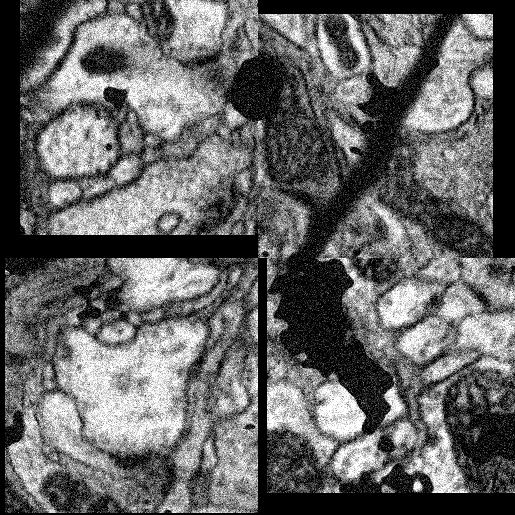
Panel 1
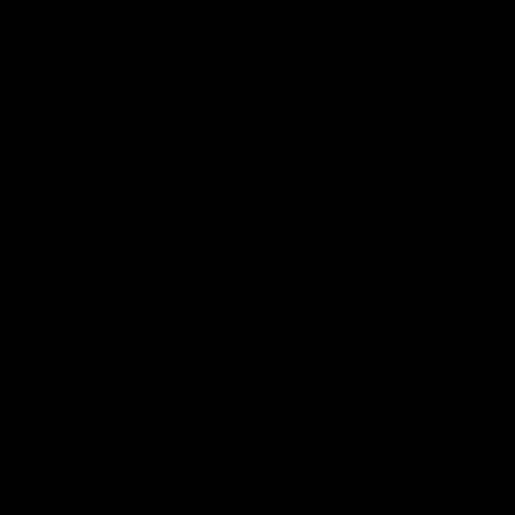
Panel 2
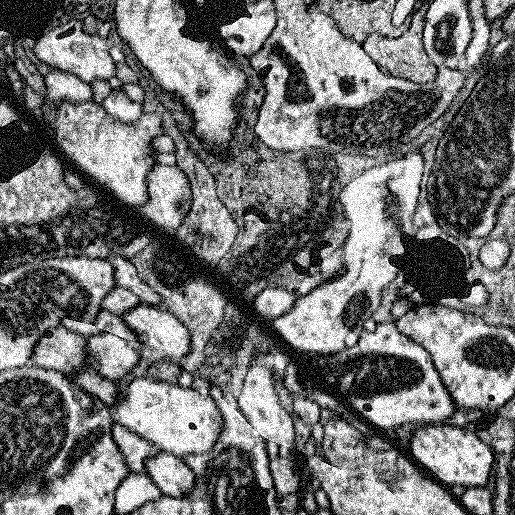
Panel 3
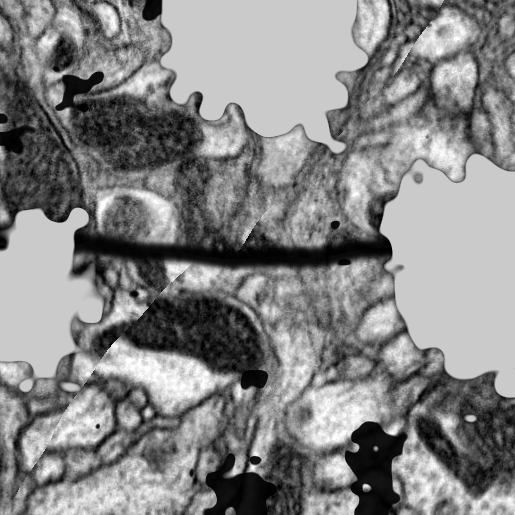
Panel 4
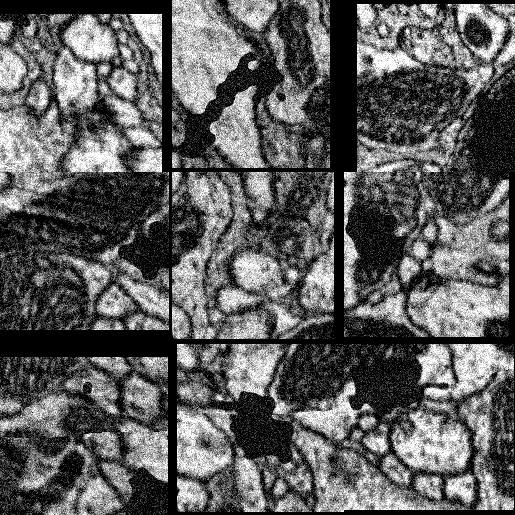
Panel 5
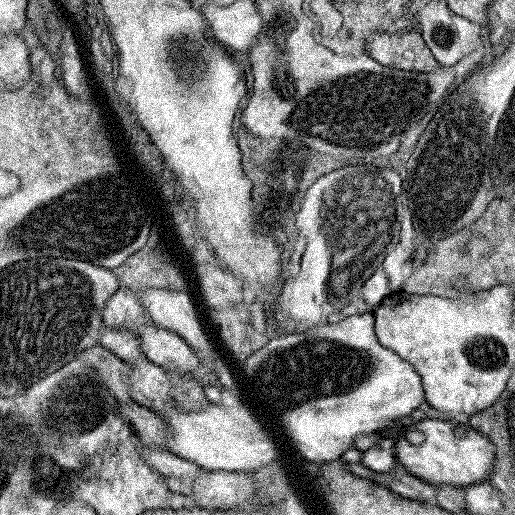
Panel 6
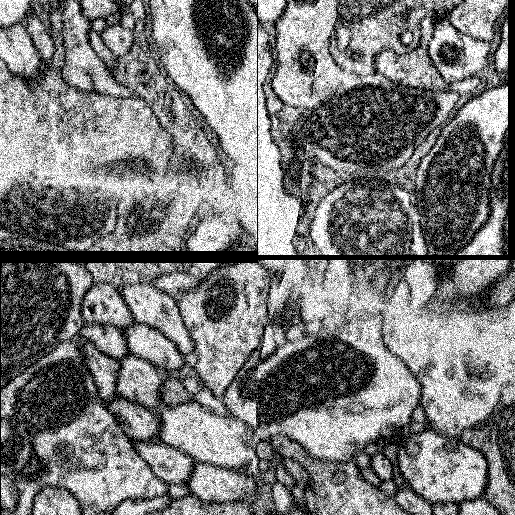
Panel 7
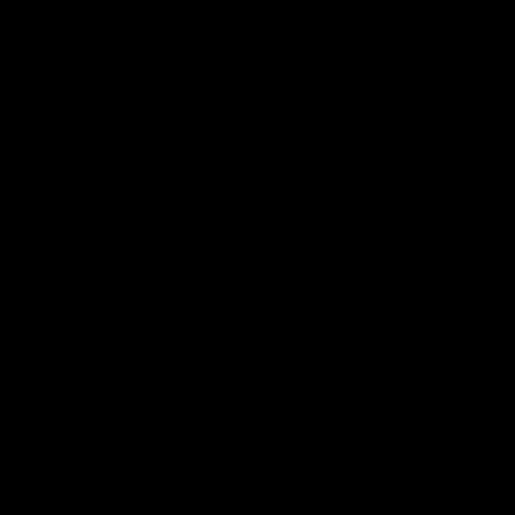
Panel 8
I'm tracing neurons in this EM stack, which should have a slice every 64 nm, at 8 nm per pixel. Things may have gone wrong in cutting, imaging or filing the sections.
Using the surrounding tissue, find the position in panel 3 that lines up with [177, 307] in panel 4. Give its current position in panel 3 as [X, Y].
[349, 359]

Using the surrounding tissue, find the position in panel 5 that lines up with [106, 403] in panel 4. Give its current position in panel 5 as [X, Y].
[397, 425]

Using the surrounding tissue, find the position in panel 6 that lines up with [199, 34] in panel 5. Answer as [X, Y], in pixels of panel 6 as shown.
[173, 53]

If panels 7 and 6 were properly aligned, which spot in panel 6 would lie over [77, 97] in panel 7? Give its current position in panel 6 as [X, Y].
[82, 110]

